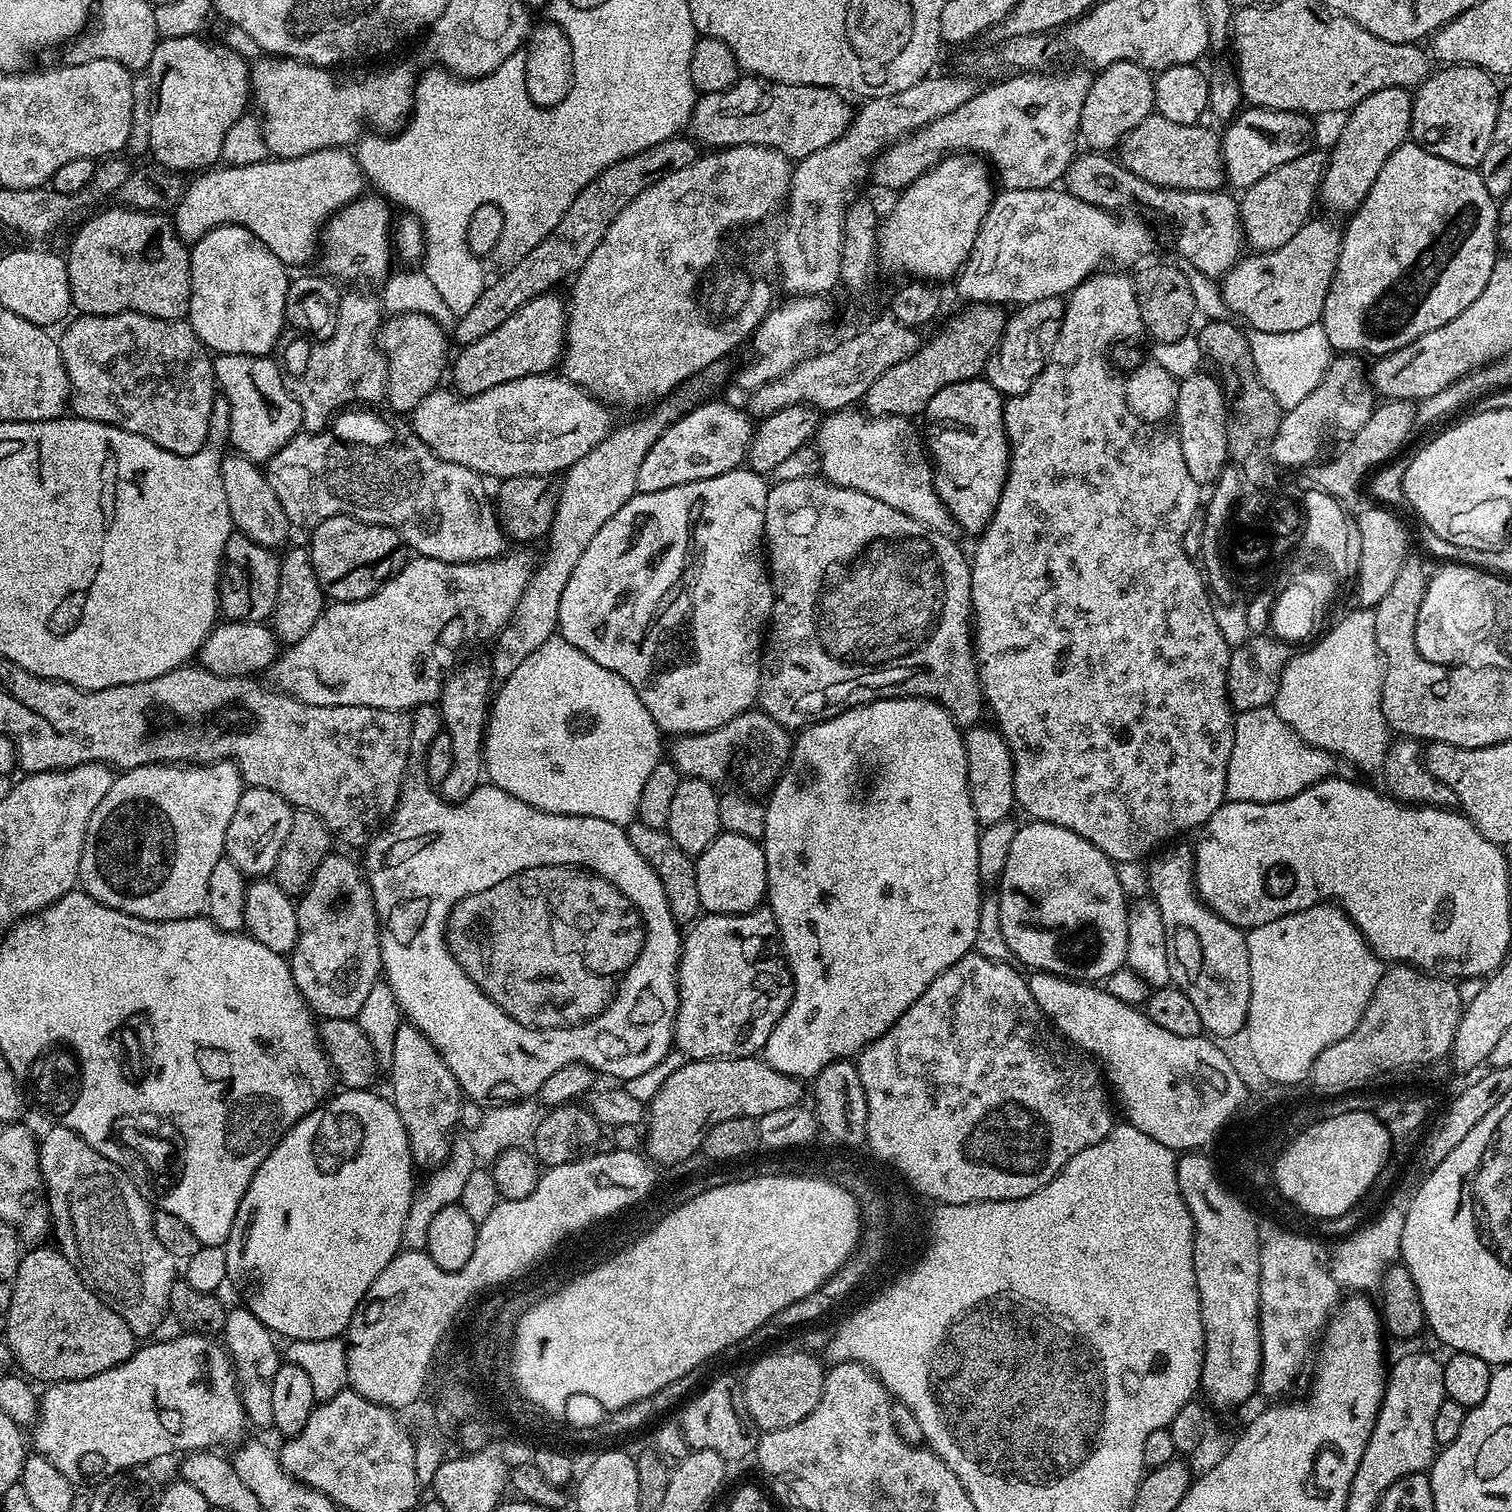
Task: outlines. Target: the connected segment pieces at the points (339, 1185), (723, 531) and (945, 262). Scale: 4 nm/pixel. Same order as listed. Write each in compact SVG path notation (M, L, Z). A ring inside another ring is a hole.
M340 1090L329 1095L324 1103L306 1115L290 1129L270 1150L266 1162L258 1166L242 1202L238 1206L238 1214L234 1218L234 1226L228 1235L226 1245L226 1266L228 1280L236 1283L243 1303L262 1323L277 1337L285 1341L321 1340L322 1338L343 1337L348 1330L348 1323L354 1310L362 1302L366 1290L386 1270L386 1266L401 1251L400 1239L402 1226L406 1226L406 1214L412 1205L414 1187L412 1188L412 1151L406 1134L406 1126L402 1126L402 1118L398 1118L398 1110L392 1105L391 1099L382 1097L376 1090Z
M741 466L726 474L718 474L714 478L706 478L698 482L690 482L682 486L670 486L657 492L637 491L635 496L594 534L590 546L582 550L582 558L578 558L578 566L574 566L574 574L570 574L570 582L566 582L566 590L562 590L562 602L558 605L558 632L570 646L578 646L586 658L594 658L598 666L606 666L606 670L614 670L642 698L642 706L650 710L650 718L660 728L661 733L672 732L673 737L693 736L699 732L709 732L726 722L730 722L738 714L749 711L757 703L760 694L760 662L762 649L766 643L766 625L772 615L772 577L766 563L764 519L766 518L766 498L770 487L769 481L761 473L752 471L751 467Z
M953 154L939 160L933 168L897 195L900 197L893 202L888 217L885 220L883 217L876 245L879 267L905 272L908 275L905 277L915 278L920 282L951 281L974 250L978 226L982 226L982 218L986 218L994 199L992 184L994 188L994 176L989 165L975 154Z

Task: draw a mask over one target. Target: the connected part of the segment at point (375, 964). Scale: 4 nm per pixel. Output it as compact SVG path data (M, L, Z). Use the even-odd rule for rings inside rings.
M336 855L322 861L303 893L304 905L301 903L296 909L300 937L290 960L294 982L317 1017L355 1020L362 1010L362 1002L366 1002L370 990L374 990L382 976L380 920L361 865L348 856ZM300 964L312 973L304 976Z

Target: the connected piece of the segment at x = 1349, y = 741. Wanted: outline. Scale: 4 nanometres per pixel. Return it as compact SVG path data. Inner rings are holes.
M1357 607L1355 611L1349 616L1342 617L1328 633L1324 632L1309 652L1297 651L1284 665L1274 709L1283 722L1286 722L1286 725L1290 726L1295 734L1300 735L1310 747L1331 752L1341 761L1349 760L1364 772L1379 773L1383 769L1384 756L1388 752L1390 729L1382 710L1384 670L1374 634L1376 613L1371 608L1361 607Z

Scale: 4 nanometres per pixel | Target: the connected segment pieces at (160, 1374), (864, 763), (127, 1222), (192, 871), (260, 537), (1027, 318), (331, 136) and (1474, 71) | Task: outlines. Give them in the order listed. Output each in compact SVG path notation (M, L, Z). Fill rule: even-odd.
M180 1334L184 1336L176 1336L173 1340L160 1340L148 1342L145 1346L137 1347L132 1353L132 1357L126 1362L122 1362L118 1366L114 1366L110 1370L102 1370L102 1374L94 1374L90 1378L82 1378L81 1380L58 1380L47 1385L48 1388L38 1400L38 1411L36 1419L31 1425L30 1444L34 1447L35 1455L46 1458L46 1462L50 1462L55 1466L61 1474L66 1474L66 1478L73 1486L80 1486L83 1480L92 1480L91 1482L99 1482L105 1480L108 1476L117 1476L120 1472L136 1470L139 1464L148 1464L151 1460L156 1460L159 1456L172 1456L175 1452L179 1454L187 1454L189 1452L199 1452L201 1450L219 1449L224 1442L239 1443L246 1429L246 1417L244 1414L244 1406L240 1401L240 1390L236 1386L236 1370L232 1367L232 1357L228 1355L228 1349L224 1347L219 1339L210 1336L197 1336L195 1334Z
M893 698L890 700L875 700L869 704L859 704L856 708L847 708L845 712L839 712L837 716L824 720L821 724L809 724L807 728L803 729L795 737L792 745L790 767L771 785L771 788L773 787L772 793L769 794L768 800L766 799L766 807L764 809L766 830L764 831L762 847L764 849L764 857L766 858L766 870L768 871L766 904L776 916L776 921L780 927L780 942L783 955L786 957L787 967L789 964L796 971L796 984L794 983L792 998L789 1000L787 1008L783 1009L782 1015L779 1017L781 1020L777 1019L773 1023L772 1033L762 1053L762 1059L774 1070L778 1070L787 1076L793 1076L794 1079L801 1082L808 1082L817 1076L823 1068L830 1066L830 1062L855 1057L864 1051L864 1047L867 1044L873 1044L879 1036L886 1034L886 1030L890 1030L890 1026L894 1026L894 1022L898 1018L902 1018L902 1014L906 1014L906 1010L910 1010L910 1006L914 1006L914 1002L918 1002L922 990L926 990L926 986L930 986L930 982L934 982L934 978L938 978L938 974L942 974L942 970L954 966L954 962L958 962L958 958L962 958L967 952L975 949L976 935L978 934L978 918L980 917L980 901L982 899L982 885L980 875L978 874L978 842L980 841L982 828L976 822L974 806L970 802L968 767L966 766L967 753L968 749L964 743L964 732L960 725L952 720L951 714L941 704L937 704L936 701L921 700L919 698Z
M52 1126L44 1137L39 1137L38 1151L42 1184L46 1192L48 1188L46 1203L50 1228L54 1236L56 1232L55 1243L59 1251L66 1259L74 1261L82 1282L86 1282L89 1290L98 1294L98 1298L102 1298L102 1302L130 1326L137 1338L155 1337L160 1323L170 1316L170 1286L174 1286L178 1278L178 1261L162 1242L158 1242L158 1234L154 1234L153 1205L136 1189L135 1180L127 1172L110 1162L110 1158L98 1154L98 1150L72 1128Z
M230 760L199 766L147 764L121 771L106 798L90 814L79 887L107 908L143 920L181 920L201 915L208 907L206 890L210 890L214 862L225 859L226 826L234 818L241 791L240 771Z
M239 454L225 455L222 462L222 486L226 489L226 503L230 506L235 531L248 536L264 548L279 549L279 544L288 536L290 525L270 486L265 469L259 463Z
M1061 297L1042 298L1038 302L1019 305L1013 311L1016 313L1012 312L1007 317L1004 333L983 368L983 375L989 384L1000 391L1001 397L1026 394L1026 390L1030 390L1032 379L1044 368L1046 341L1050 334L1055 333L1060 319L1064 317L1065 307L1065 301Z
M271 54L251 65L250 96L260 107L264 141L273 157L286 160L323 148L348 148L365 135L364 123L380 134L395 134L407 124L418 79L410 65L396 64L365 76L336 74L331 68Z
M1450 64L1433 71L1432 75L1427 80L1424 80L1419 88L1415 89L1412 98L1411 139L1419 144L1420 147L1426 149L1430 154L1434 154L1438 158L1446 158L1446 162L1454 162L1463 168L1479 169L1482 158L1486 155L1486 150L1490 146L1490 138L1494 135L1494 118L1498 118L1498 102L1500 101L1501 89L1499 87L1496 88L1495 83L1497 84L1497 81L1494 79L1492 73L1473 64Z

